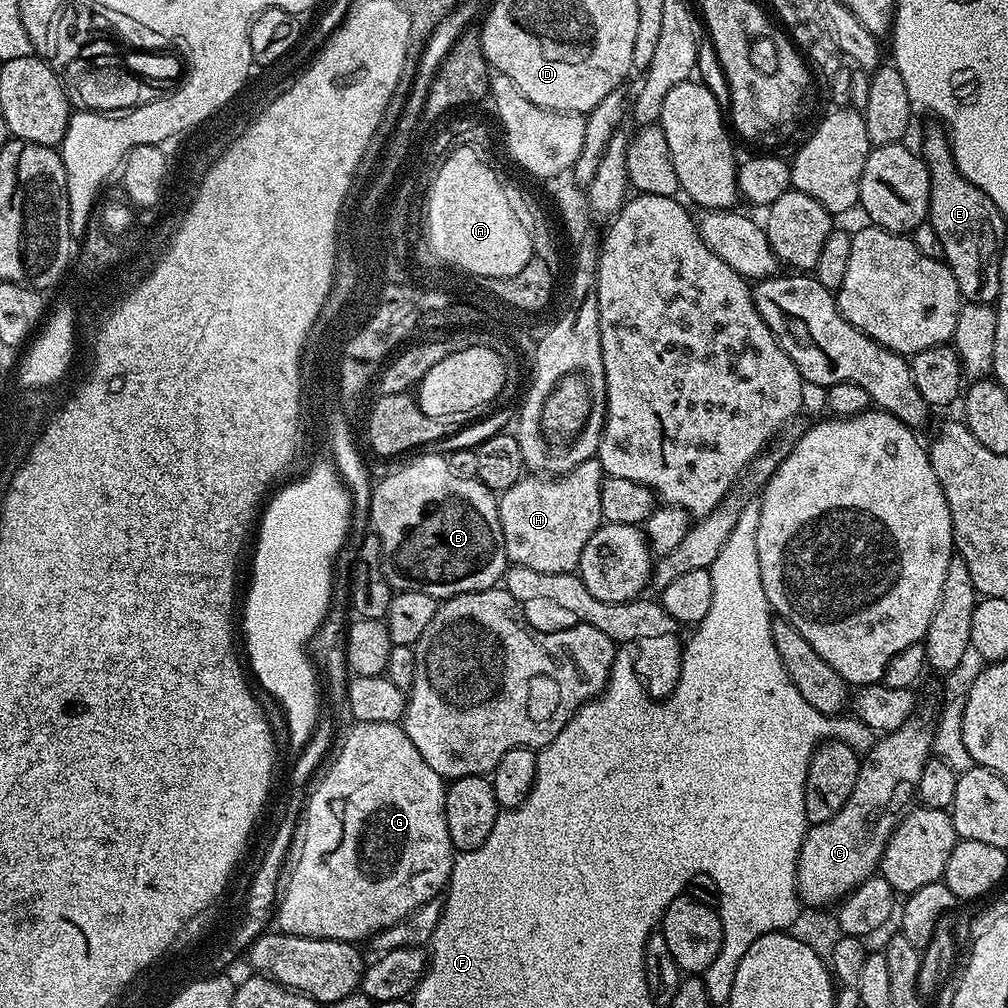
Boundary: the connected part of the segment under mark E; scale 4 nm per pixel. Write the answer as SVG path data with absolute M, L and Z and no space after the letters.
M935 126L924 136L924 165L930 174L930 202L928 203L928 220L932 229L938 234L938 242L942 242L944 251L943 261L954 274L958 282L961 297L970 304L995 305L998 298L998 262L1000 261L1000 247L1006 243L1004 224L1006 218L990 202L990 198L974 182L970 182L958 170L952 157L952 148L948 145L948 134L943 127Z

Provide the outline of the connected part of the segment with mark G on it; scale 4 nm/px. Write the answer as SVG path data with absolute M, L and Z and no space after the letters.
M356 722L351 725L348 737L344 740L344 745L340 748L340 753L336 756L336 761L328 768L328 773L320 780L320 785L316 789L311 789L306 802L311 804L312 812L303 812L308 817L308 840L304 840L304 856L300 856L297 863L291 865L292 873L288 876L288 885L283 885L282 895L278 900L278 907L274 912L274 924L277 929L286 934L295 936L309 936L310 938L322 938L323 940L347 940L349 942L367 941L376 933L386 930L386 926L394 926L406 914L413 912L422 902L430 898L440 896L445 891L448 877L452 874L452 862L454 859L454 849L450 842L450 830L446 830L446 814L444 813L444 794L446 791L446 781L443 776L434 774L418 754L414 742L404 733L403 727L399 723L390 722L366 722L365 724Z

